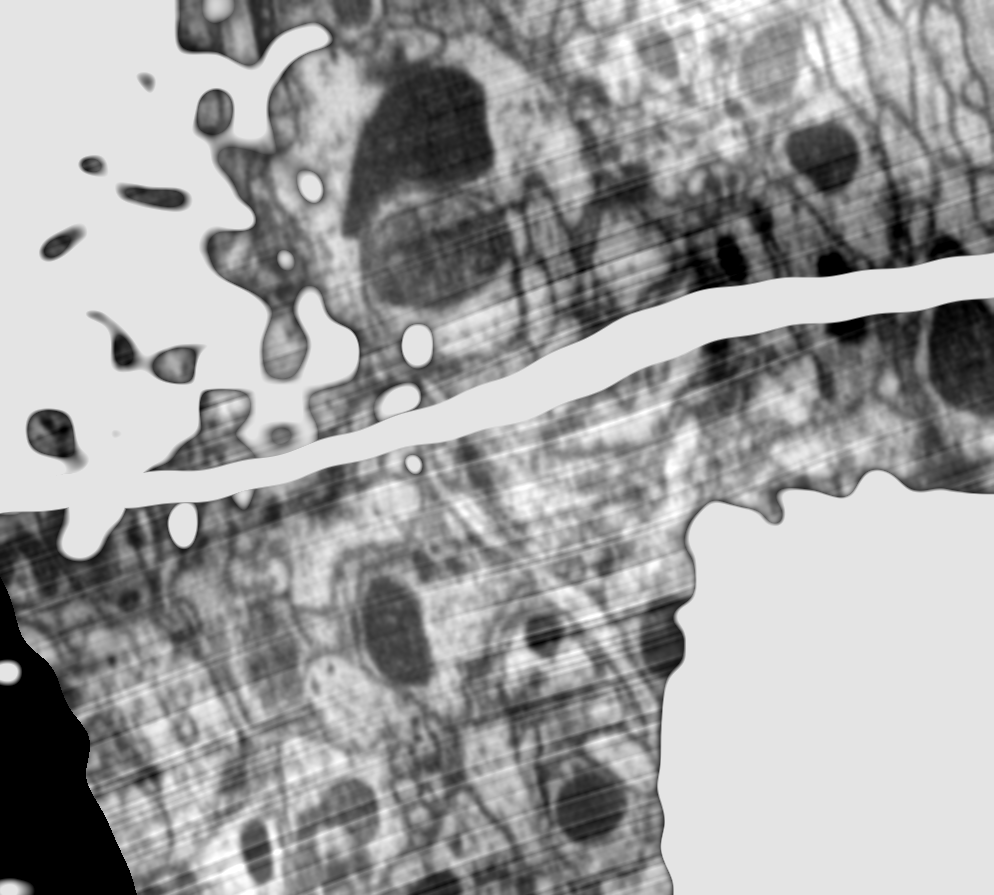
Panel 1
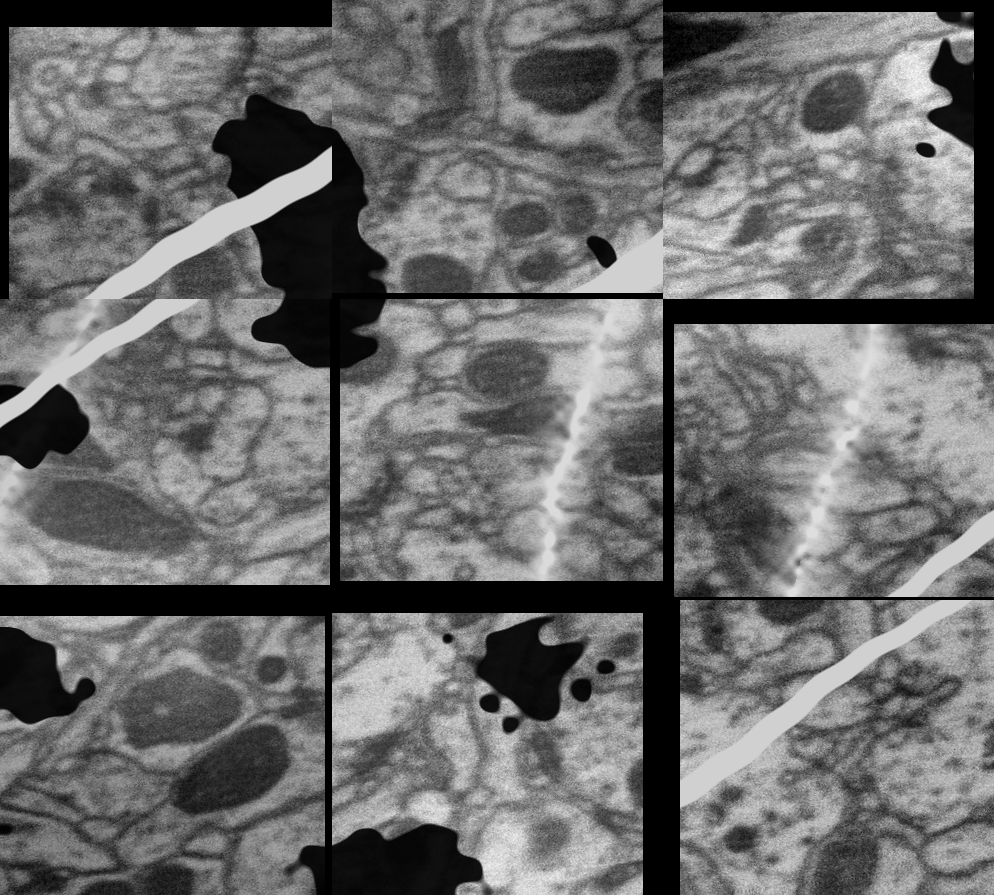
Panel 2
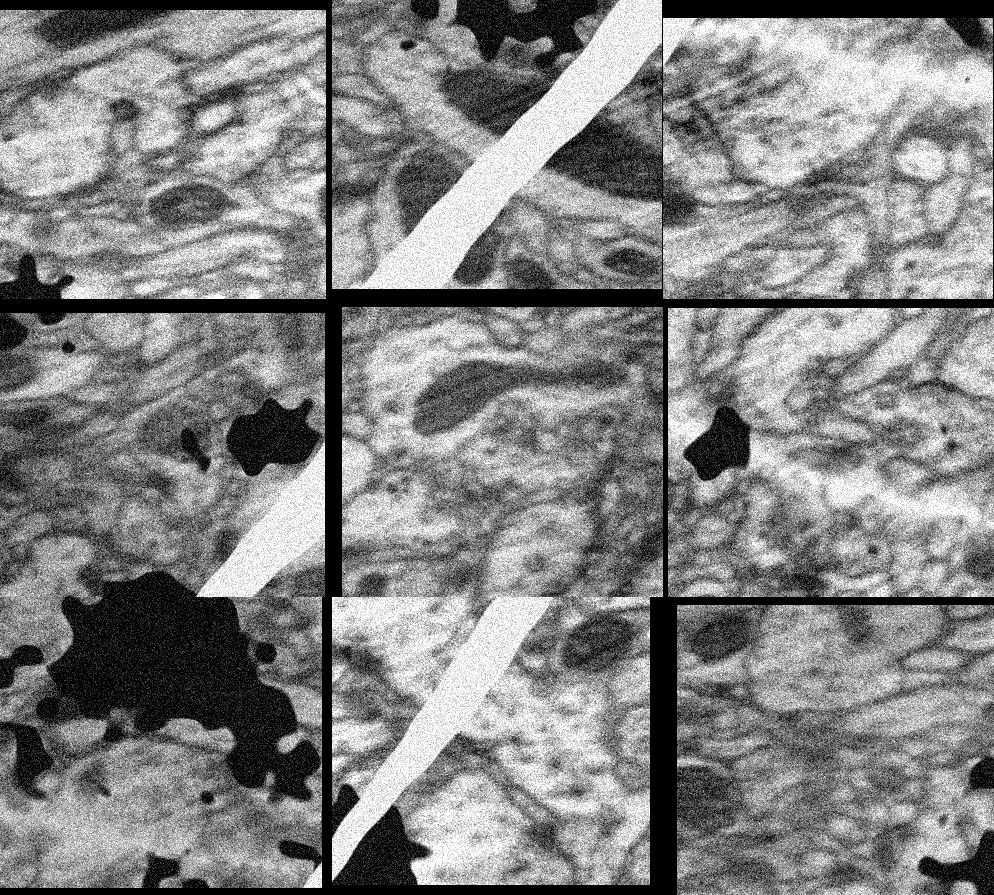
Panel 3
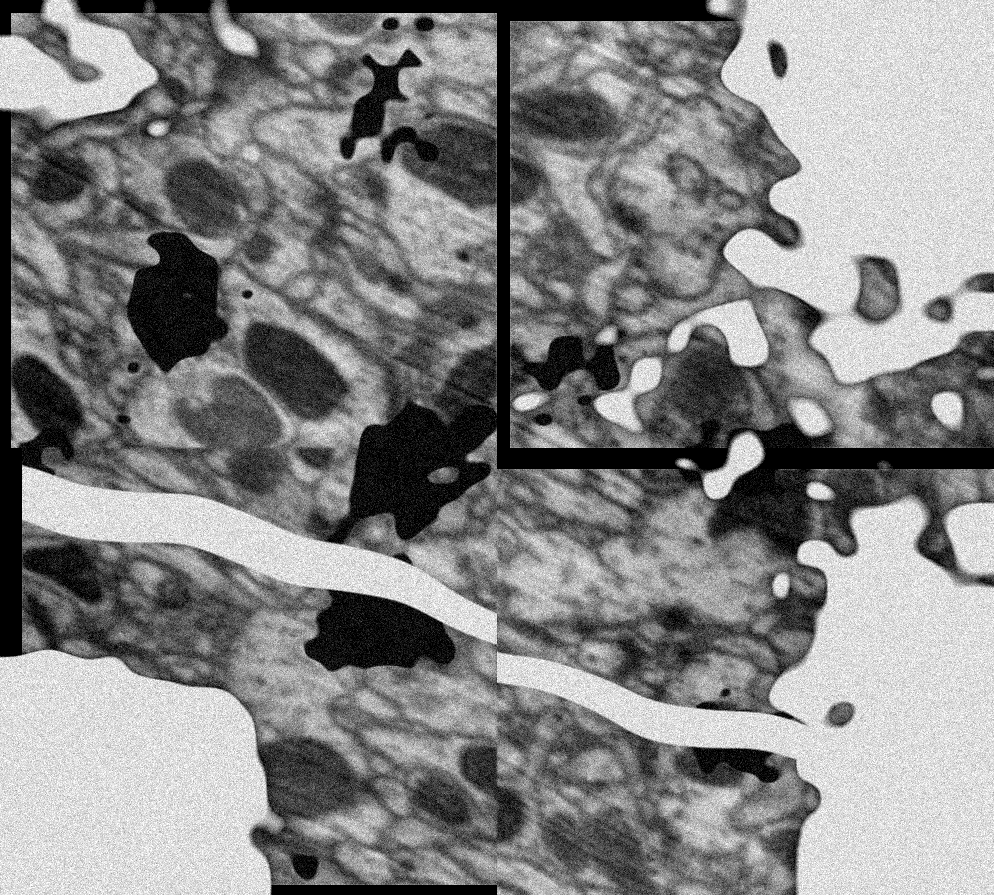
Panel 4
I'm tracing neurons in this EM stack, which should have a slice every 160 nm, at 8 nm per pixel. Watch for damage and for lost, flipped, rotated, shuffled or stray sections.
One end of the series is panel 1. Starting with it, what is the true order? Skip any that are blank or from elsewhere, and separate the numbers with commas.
1, 4, 2, 3

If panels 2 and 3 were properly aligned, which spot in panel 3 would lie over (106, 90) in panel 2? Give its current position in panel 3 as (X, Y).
(573, 316)

